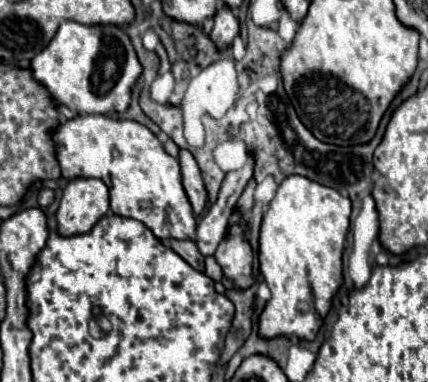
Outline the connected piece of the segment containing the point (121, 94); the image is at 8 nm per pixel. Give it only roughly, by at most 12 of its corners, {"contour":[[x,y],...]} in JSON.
{"contour":[[62,21],[34,79],[76,113],[124,113],[142,65],[124,29]]}

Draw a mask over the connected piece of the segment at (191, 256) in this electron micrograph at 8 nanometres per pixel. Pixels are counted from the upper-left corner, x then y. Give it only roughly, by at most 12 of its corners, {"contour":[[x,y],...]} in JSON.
{"contour":[[170,239],[170,245],[196,271],[204,271],[204,257],[190,239]]}

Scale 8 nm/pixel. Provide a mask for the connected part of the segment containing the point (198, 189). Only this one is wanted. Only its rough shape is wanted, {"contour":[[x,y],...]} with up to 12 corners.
{"contour":[[188,149],[178,151],[184,191],[202,213],[206,189],[196,159]]}

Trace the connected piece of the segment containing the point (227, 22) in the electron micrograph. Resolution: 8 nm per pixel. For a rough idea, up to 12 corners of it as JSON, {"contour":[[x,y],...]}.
{"contour":[[220,5],[210,39],[226,47],[240,33],[232,9]]}

